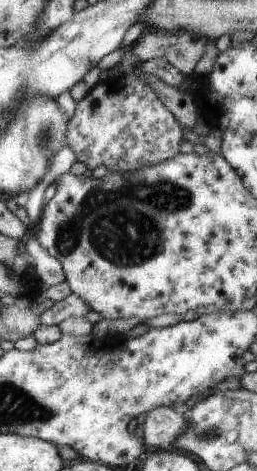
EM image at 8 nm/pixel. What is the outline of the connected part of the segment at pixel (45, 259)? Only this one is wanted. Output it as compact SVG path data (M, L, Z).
M25 236L21 238L25 241L25 250L31 256L31 264L34 267L35 276L40 283L53 286L66 280L66 274L61 262L53 258L36 238Z

